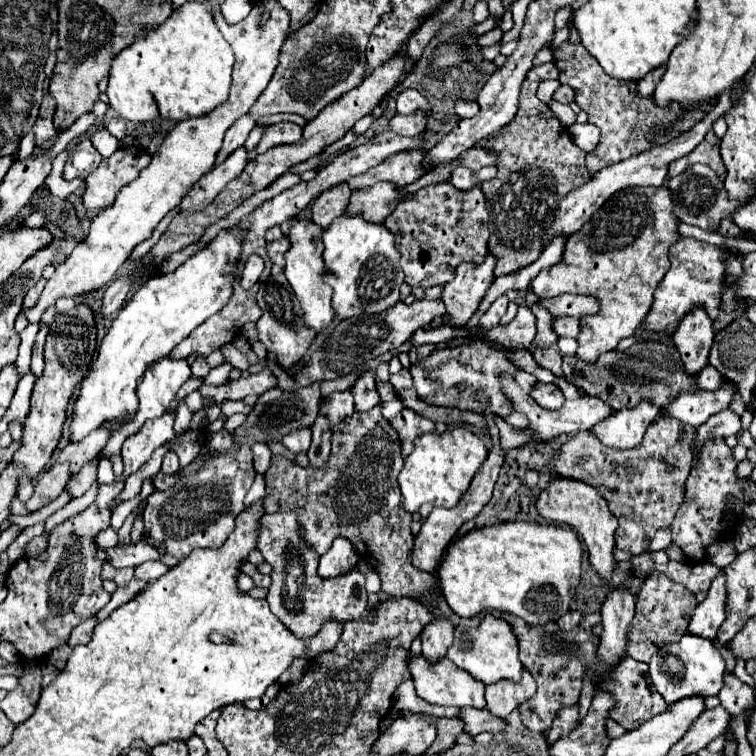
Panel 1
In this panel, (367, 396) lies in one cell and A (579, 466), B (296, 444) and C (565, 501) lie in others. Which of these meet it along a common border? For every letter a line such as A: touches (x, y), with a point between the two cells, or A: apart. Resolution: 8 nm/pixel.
A: apart
B: apart
C: apart

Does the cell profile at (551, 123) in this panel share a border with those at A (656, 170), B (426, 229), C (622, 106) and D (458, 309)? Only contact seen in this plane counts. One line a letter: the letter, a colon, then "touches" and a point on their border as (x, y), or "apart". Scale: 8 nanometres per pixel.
A: touches (555, 210)
B: touches (488, 217)
C: touches (586, 165)
D: touches (494, 264)

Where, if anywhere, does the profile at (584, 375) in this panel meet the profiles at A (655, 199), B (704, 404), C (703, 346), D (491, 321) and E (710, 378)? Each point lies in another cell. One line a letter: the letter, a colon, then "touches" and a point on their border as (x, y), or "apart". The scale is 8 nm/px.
A: touches (595, 360)
B: touches (677, 394)
C: touches (679, 361)
D: apart
E: touches (696, 383)

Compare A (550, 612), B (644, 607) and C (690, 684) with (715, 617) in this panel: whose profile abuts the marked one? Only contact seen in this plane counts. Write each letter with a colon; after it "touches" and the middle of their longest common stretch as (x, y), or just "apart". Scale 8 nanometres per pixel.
A: apart
B: touches (690, 618)
C: touches (701, 636)

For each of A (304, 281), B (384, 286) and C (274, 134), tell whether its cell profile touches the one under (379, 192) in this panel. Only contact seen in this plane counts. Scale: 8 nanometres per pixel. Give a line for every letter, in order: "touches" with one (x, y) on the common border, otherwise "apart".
A: apart
B: touches (363, 218)
C: apart

